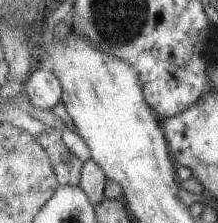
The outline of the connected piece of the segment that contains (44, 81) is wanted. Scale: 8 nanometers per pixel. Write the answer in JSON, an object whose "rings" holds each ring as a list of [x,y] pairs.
{"rings":[[[38,68],[23,88],[27,91],[27,97],[34,108],[48,110],[62,100],[64,90],[60,82],[60,78],[52,69]]]}

